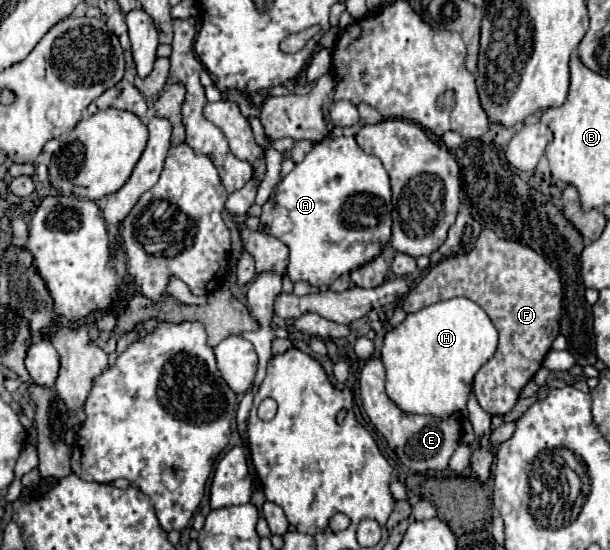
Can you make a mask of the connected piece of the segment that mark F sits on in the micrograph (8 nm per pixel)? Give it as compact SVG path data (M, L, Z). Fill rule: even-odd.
M483 230L473 252L443 258L413 286L409 296L403 298L401 308L405 314L413 314L425 306L457 296L465 296L479 304L499 332L497 352L481 372L477 372L473 394L485 412L491 416L503 416L513 410L523 386L541 368L555 336L559 334L563 298L561 276L531 248L501 240L495 232Z

